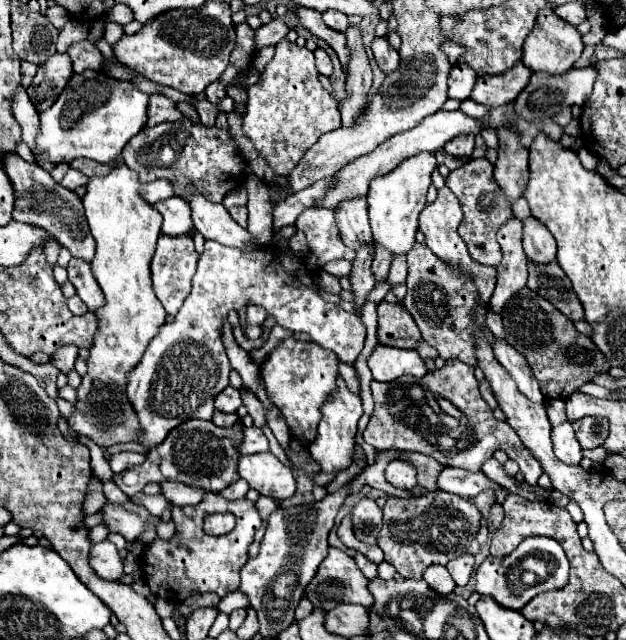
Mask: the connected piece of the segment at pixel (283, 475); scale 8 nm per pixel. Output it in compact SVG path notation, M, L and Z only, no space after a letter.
M272 453L240 457L238 473L250 483L250 489L256 489L260 495L282 501L296 493L296 479L292 471Z

